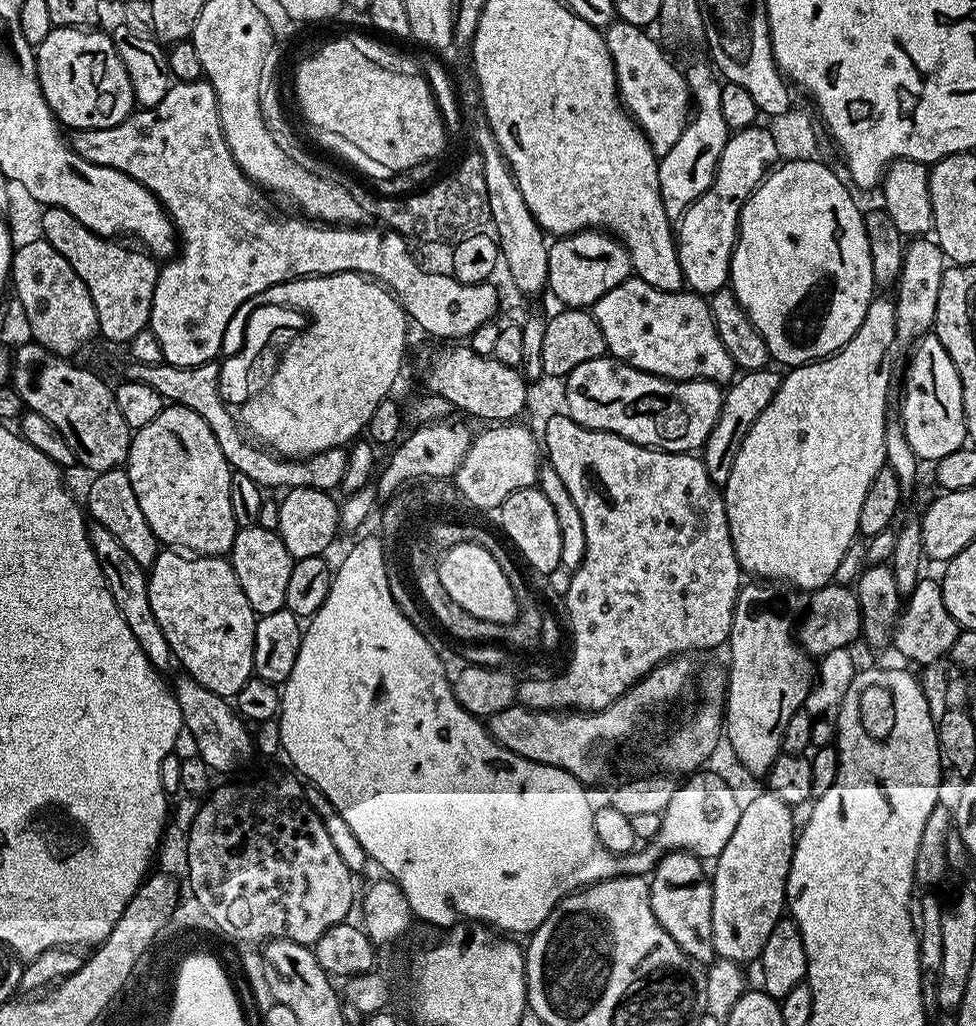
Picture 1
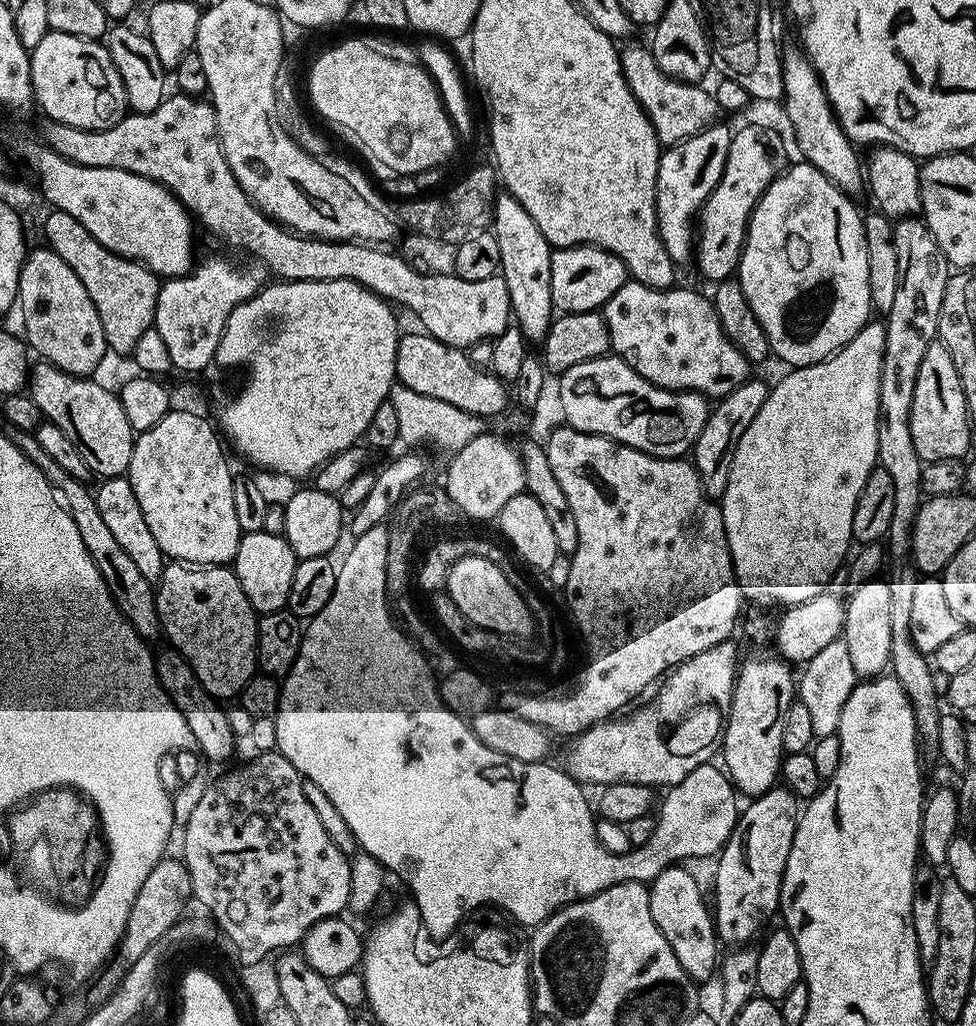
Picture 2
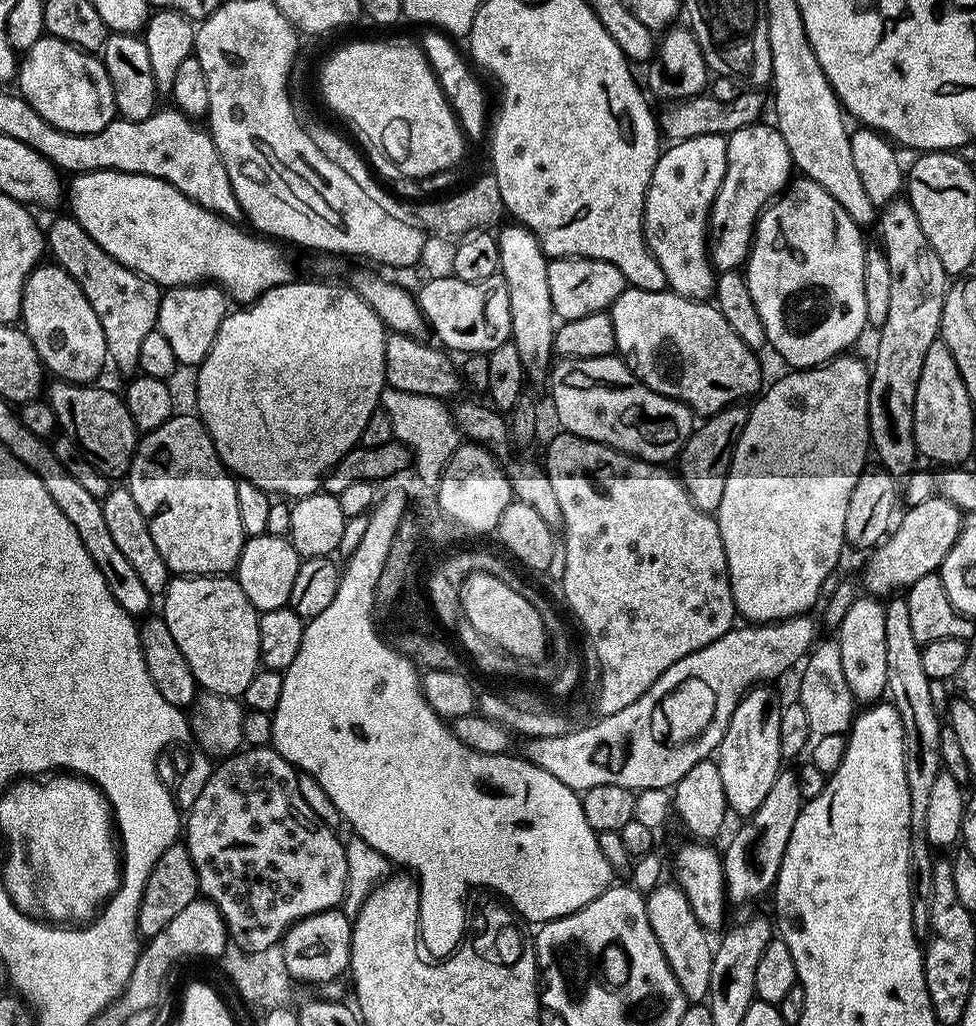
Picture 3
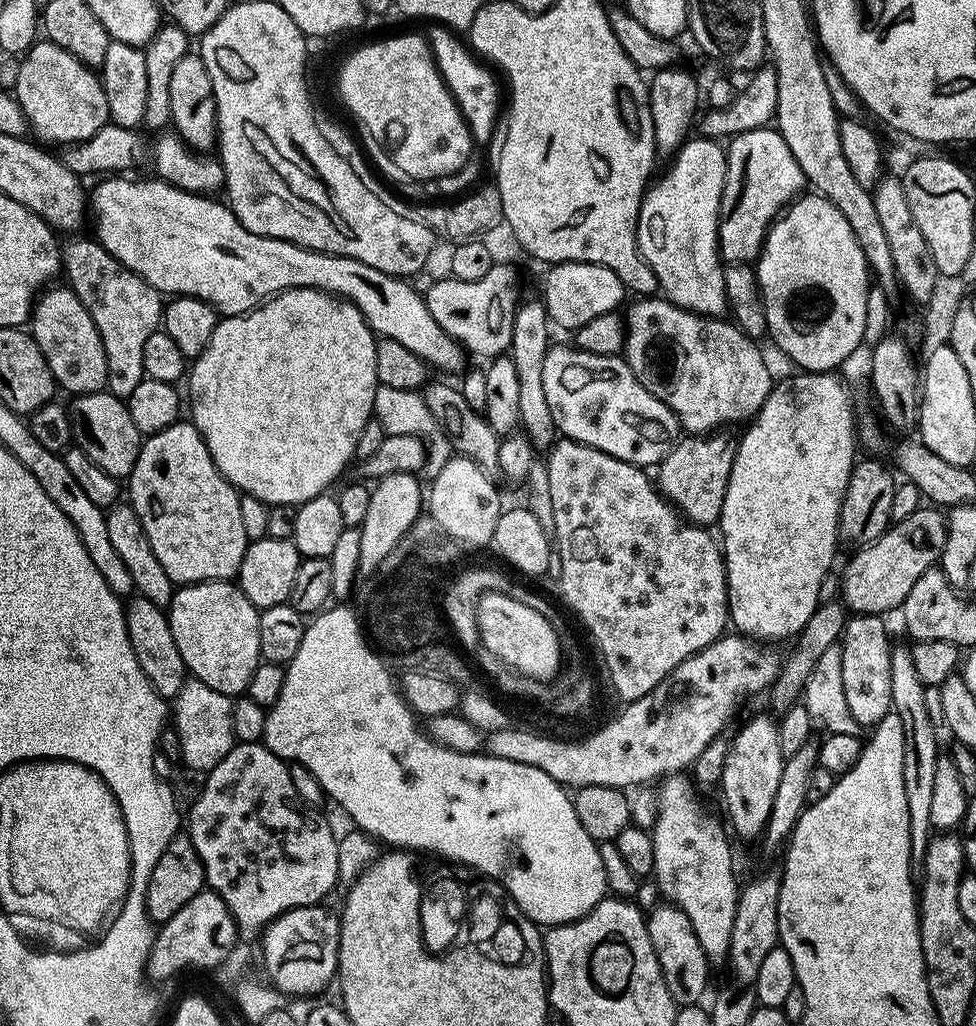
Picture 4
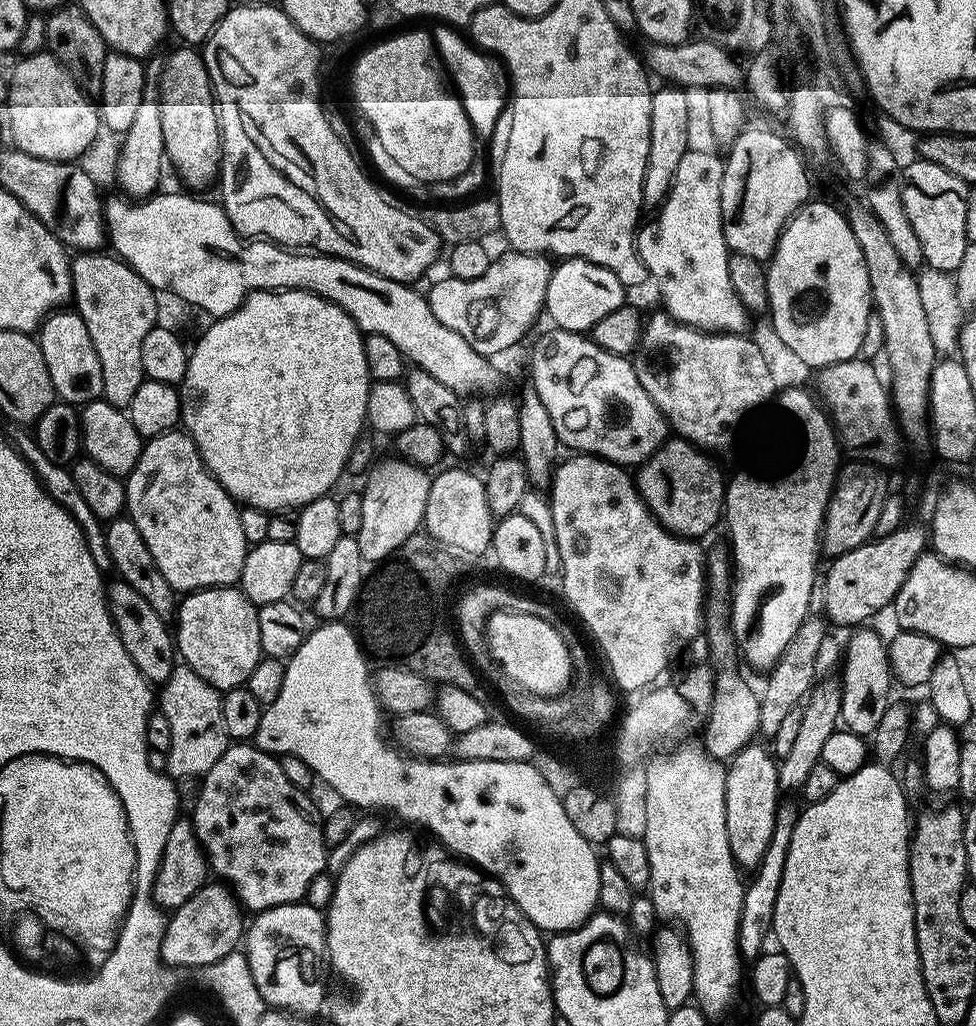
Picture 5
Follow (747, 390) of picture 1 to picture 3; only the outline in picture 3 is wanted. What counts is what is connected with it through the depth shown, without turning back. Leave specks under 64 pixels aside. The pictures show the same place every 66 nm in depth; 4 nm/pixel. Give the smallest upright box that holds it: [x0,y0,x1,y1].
[678,406,749,513]

